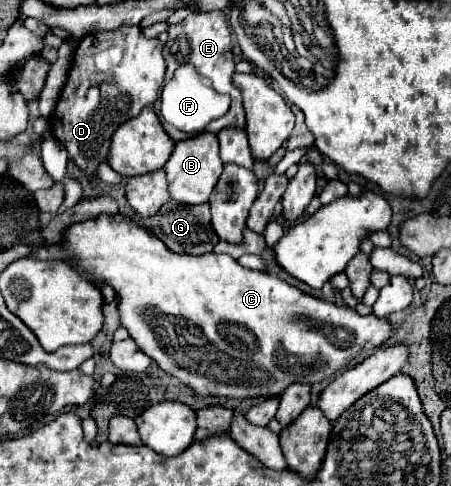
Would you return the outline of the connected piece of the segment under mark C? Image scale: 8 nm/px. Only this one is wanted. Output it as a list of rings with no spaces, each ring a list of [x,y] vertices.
[[[98,215],[96,219],[86,219],[86,221],[72,223],[62,231],[60,245],[66,251],[66,261],[70,261],[70,265],[76,271],[80,271],[80,275],[84,275],[88,281],[102,281],[102,283],[114,287],[116,307],[118,307],[118,313],[120,313],[120,325],[128,329],[130,337],[136,341],[136,345],[146,355],[150,355],[164,373],[180,379],[184,385],[192,387],[198,395],[216,395],[216,397],[234,397],[234,399],[270,397],[270,395],[280,395],[290,383],[310,383],[310,385],[314,385],[314,383],[320,383],[320,381],[328,379],[330,375],[334,375],[342,367],[346,367],[362,351],[380,347],[390,337],[390,325],[388,325],[386,319],[374,319],[372,315],[362,317],[350,307],[338,307],[338,305],[328,303],[324,299],[316,299],[312,295],[306,295],[304,291],[288,285],[286,281],[282,281],[282,279],[278,279],[274,275],[242,267],[230,255],[214,255],[214,253],[186,255],[186,253],[174,253],[172,249],[162,245],[162,241],[158,237],[154,237],[148,229],[136,225],[126,215]]]

